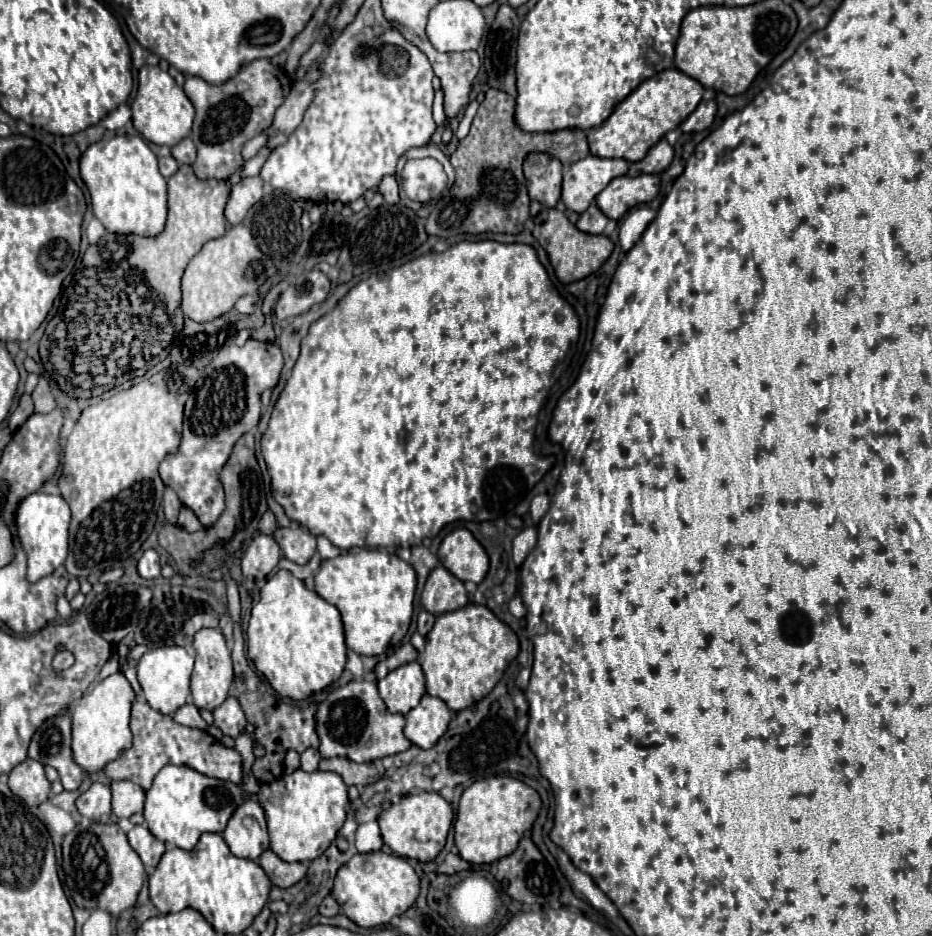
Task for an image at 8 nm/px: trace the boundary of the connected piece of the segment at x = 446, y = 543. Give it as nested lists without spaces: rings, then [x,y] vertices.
[[[469,529],[451,531],[441,541],[437,557],[441,565],[461,581],[481,583],[489,569],[489,557]]]

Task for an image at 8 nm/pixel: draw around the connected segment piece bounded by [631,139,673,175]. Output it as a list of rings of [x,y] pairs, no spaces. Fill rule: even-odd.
[[[661,139],[659,143],[655,143],[647,157],[643,157],[643,161],[635,161],[631,163],[631,175],[637,175],[637,173],[661,173],[669,167],[673,159],[673,147]]]

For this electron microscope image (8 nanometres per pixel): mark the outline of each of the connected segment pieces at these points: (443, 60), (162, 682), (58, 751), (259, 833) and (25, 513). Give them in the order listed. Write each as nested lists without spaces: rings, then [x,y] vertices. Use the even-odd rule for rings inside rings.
[[[427,37],[427,57],[445,91],[445,115],[447,119],[453,119],[457,111],[469,103],[471,83],[481,65],[479,55],[477,51],[439,53]]]
[[[165,645],[159,649],[149,649],[141,659],[139,659],[139,669],[137,669],[137,679],[143,687],[145,699],[149,705],[165,715],[173,715],[181,705],[187,703],[189,697],[189,677],[193,671],[193,657],[179,645]]]
[[[67,713],[47,719],[37,729],[29,745],[29,757],[43,765],[55,767],[67,791],[77,789],[83,781],[83,769],[73,761],[71,721]]]
[[[249,795],[243,799],[243,805],[235,809],[227,829],[223,831],[223,839],[233,855],[257,861],[259,855],[269,849],[267,827],[263,829],[259,821],[265,821],[265,813],[257,799]]]
[[[31,493],[17,509],[17,531],[19,539],[27,551],[27,579],[31,583],[39,581],[45,575],[51,575],[57,567],[61,567],[67,559],[67,531],[69,531],[69,505],[61,495],[47,495],[47,493]]]

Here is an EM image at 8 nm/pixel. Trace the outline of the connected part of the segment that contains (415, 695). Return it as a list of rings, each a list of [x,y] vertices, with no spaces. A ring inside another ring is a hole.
[[[409,661],[405,665],[393,669],[385,679],[381,679],[377,683],[379,683],[381,699],[385,701],[385,705],[389,707],[391,713],[405,715],[409,709],[419,705],[419,699],[425,695],[425,677],[423,677],[423,669],[421,669],[421,665],[417,661]]]

